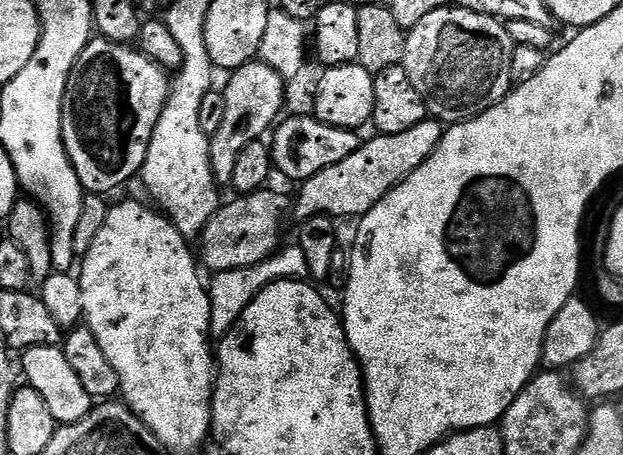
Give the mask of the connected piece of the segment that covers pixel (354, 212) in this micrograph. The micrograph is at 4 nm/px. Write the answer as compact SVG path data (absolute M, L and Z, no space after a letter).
M428 119L417 123L417 127L409 127L409 131L400 131L398 135L371 135L353 151L341 159L341 163L333 163L333 167L325 167L325 171L317 171L317 175L298 186L299 198L295 201L295 213L299 219L326 215L332 219L339 217L355 217L362 219L393 187L397 187L406 177L413 175L429 155L441 143L445 132L442 121Z

